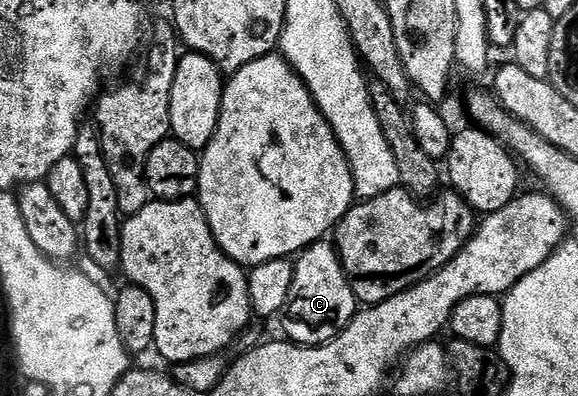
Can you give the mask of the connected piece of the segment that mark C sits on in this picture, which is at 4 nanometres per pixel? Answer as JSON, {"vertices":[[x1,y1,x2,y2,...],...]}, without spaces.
{"vertices":[[324,239,308,246,299,254,293,269,294,279,280,317,283,336,297,345,324,345,344,330,358,312,351,281,345,275,335,246]]}

